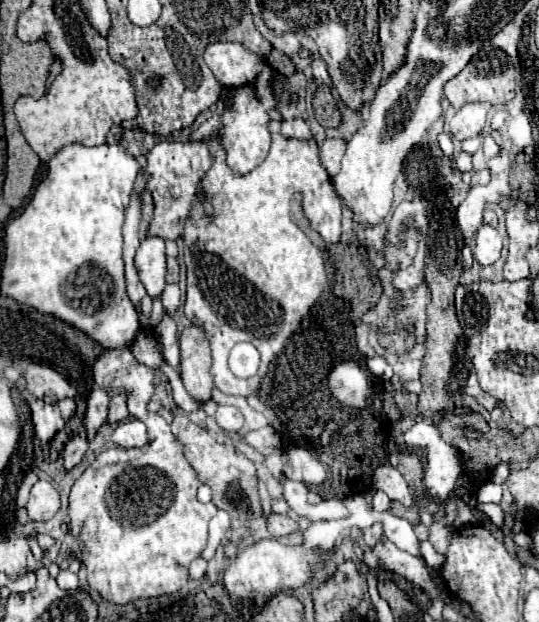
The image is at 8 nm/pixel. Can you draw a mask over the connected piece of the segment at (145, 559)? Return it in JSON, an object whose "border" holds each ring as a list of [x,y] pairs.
{"border":[[[129,341],[127,345],[117,347],[117,349],[107,349],[105,355],[93,365],[93,379],[95,379],[95,383],[97,383],[109,397],[113,397],[113,395],[117,395],[117,393],[127,395],[129,413],[133,413],[137,419],[141,419],[141,421],[147,425],[149,441],[147,441],[147,445],[141,447],[141,449],[111,447],[111,449],[101,451],[101,453],[95,457],[95,461],[83,471],[83,475],[75,481],[75,485],[73,485],[73,489],[71,489],[71,495],[69,495],[69,517],[71,517],[71,525],[69,525],[69,527],[71,527],[71,535],[79,539],[79,545],[81,545],[81,561],[83,561],[83,565],[87,567],[89,587],[91,587],[93,591],[97,591],[105,601],[117,603],[117,605],[131,603],[131,601],[135,601],[135,599],[139,599],[139,597],[149,599],[149,597],[155,597],[155,595],[169,595],[169,593],[179,591],[179,589],[189,581],[189,573],[187,573],[189,563],[191,563],[193,559],[197,559],[199,553],[205,549],[205,543],[207,543],[207,523],[209,523],[209,519],[217,513],[217,507],[215,507],[213,503],[199,503],[199,501],[197,501],[195,495],[197,495],[197,489],[199,489],[201,482],[197,475],[193,475],[193,469],[189,467],[189,463],[185,463],[185,455],[181,455],[181,445],[177,443],[177,439],[173,439],[173,433],[171,433],[169,423],[167,423],[163,417],[159,417],[157,413],[149,413],[149,411],[147,411],[147,403],[149,403],[149,399],[153,397],[153,391],[155,391],[155,385],[153,385],[153,369],[141,365],[141,363],[135,359],[135,355],[131,353],[131,345],[133,345],[133,341]]]}

